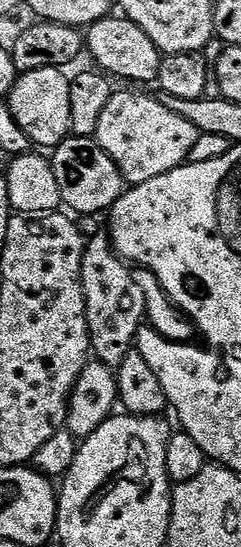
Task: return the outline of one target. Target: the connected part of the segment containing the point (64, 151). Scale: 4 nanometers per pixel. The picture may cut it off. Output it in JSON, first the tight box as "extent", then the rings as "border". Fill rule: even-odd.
{"extent":[52,137,124,214],"border":[[[67,137],[53,150],[52,164],[56,171],[56,183],[60,183],[62,204],[67,210],[75,209],[70,210],[75,214],[105,214],[122,197],[124,182],[120,171],[116,163],[112,163],[108,151],[100,148],[94,137]]]}

